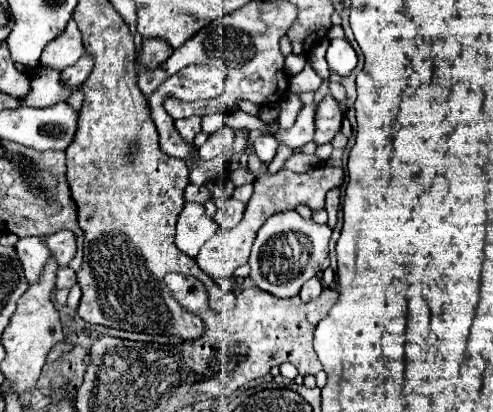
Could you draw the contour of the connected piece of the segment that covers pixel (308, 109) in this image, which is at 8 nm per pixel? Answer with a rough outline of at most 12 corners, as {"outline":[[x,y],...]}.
{"outline":[[304,106],[276,138],[292,150],[314,136],[314,108]]}

